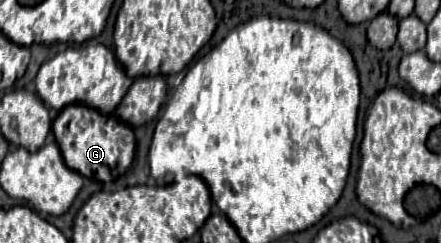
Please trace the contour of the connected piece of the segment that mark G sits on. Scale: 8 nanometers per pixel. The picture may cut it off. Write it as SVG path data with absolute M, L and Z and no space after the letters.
M67 105L53 121L53 133L67 167L81 173L83 177L107 183L117 177L123 177L133 163L135 155L133 129L119 121L117 117L103 115L93 107Z

